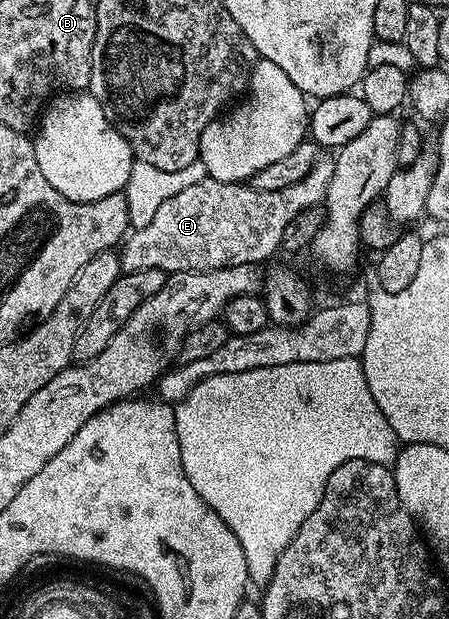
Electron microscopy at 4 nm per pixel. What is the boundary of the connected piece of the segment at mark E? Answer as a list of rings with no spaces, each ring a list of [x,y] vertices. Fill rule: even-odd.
[[[321,158],[315,163],[313,170],[305,178],[301,178],[301,182],[285,186],[285,190],[257,190],[246,183],[226,184],[210,178],[188,186],[181,190],[181,194],[173,194],[173,198],[167,199],[157,209],[157,215],[149,221],[149,226],[136,228],[126,237],[121,248],[123,272],[136,272],[138,268],[156,268],[170,274],[208,272],[242,264],[262,265],[262,260],[267,260],[274,252],[280,251],[285,226],[289,225],[301,210],[326,201],[329,182],[333,182],[334,165],[334,159]]]

